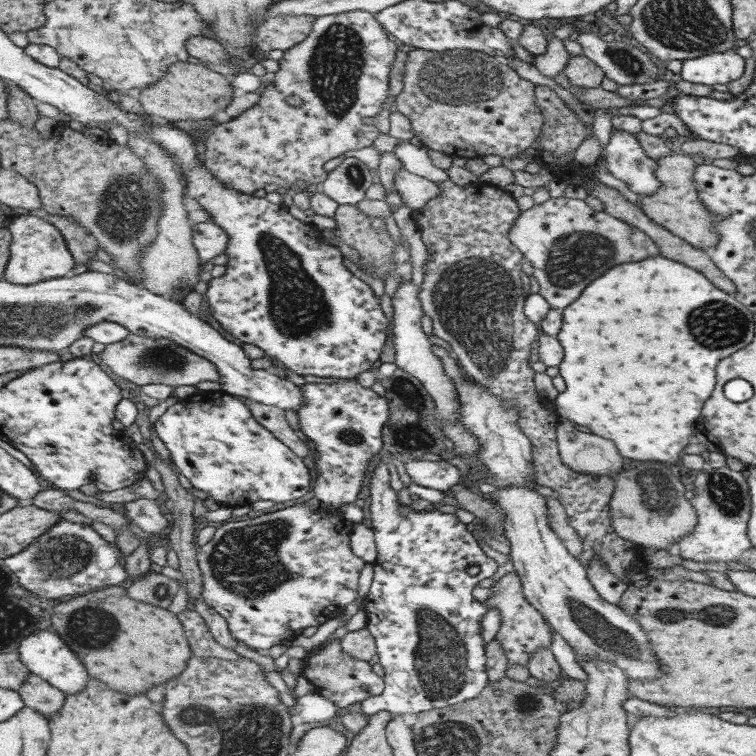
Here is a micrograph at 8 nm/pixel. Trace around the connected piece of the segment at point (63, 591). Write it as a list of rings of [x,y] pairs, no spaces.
[[[65,519],[53,524],[47,534],[37,538],[37,542],[29,544],[23,552],[9,556],[4,562],[19,576],[19,580],[26,589],[33,592],[33,595],[41,597],[49,597],[47,594],[49,576],[57,580],[51,584],[51,588],[55,590],[57,586],[58,598],[77,596],[79,592],[85,595],[89,591],[97,591],[95,588],[104,589],[121,584],[127,574],[123,566],[123,556],[117,544],[107,542],[99,532],[93,530],[91,525]]]

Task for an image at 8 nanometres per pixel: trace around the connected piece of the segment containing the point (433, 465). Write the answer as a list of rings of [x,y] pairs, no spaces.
[[[414,460],[405,465],[412,482],[438,491],[451,490],[453,485],[461,482],[459,468],[445,460]]]

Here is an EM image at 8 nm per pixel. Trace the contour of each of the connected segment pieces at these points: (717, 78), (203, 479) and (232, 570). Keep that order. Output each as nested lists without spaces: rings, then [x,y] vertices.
[[[732,50],[714,52],[682,60],[679,76],[681,80],[695,84],[727,84],[743,74],[743,60]]]
[[[224,391],[196,392],[171,405],[154,423],[157,437],[170,451],[171,462],[178,473],[185,476],[196,489],[208,493],[221,505],[232,508],[247,506],[259,500],[287,502],[311,492],[311,472],[307,464],[289,445],[273,436],[263,423],[255,420],[249,406]]]
[[[306,504],[292,505],[246,520],[223,522],[218,525],[213,540],[209,544],[205,544],[205,546],[200,546],[198,549],[197,560],[199,561],[201,571],[203,571],[202,596],[211,607],[228,620],[232,636],[247,647],[261,650],[284,645],[285,641],[295,638],[296,635],[301,635],[301,630],[305,630],[309,626],[321,626],[321,624],[329,622],[331,618],[341,616],[346,606],[353,603],[359,597],[359,576],[361,576],[361,570],[365,568],[366,560],[357,556],[352,549],[352,532],[355,526],[356,523],[347,520],[343,513],[339,514],[338,511],[329,508],[315,510]]]

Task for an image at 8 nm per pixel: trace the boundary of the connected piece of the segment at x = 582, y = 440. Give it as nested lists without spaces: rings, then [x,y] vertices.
[[[560,416],[557,437],[561,458],[575,472],[607,476],[623,466],[623,457],[617,454],[613,440],[579,432],[571,419]]]

